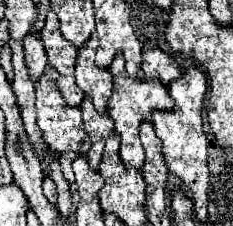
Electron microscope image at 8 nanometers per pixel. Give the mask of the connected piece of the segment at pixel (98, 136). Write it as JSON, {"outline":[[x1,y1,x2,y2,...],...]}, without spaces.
{"outline":[[89,97,83,99,81,111,83,111,85,131,91,137,91,149,87,153,87,159,89,159,89,165,93,169,97,169,99,163,101,163,101,153,103,153,103,147,105,147,105,139,109,137,109,133,113,129,113,119,109,115,99,115]]}

